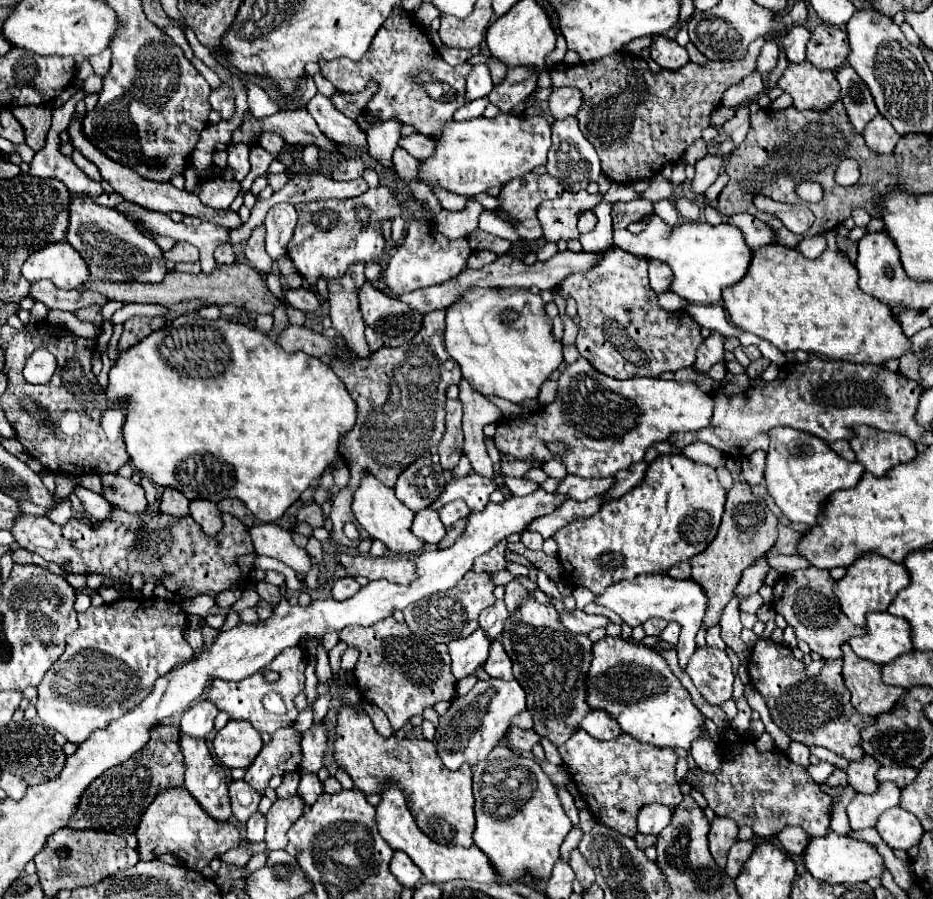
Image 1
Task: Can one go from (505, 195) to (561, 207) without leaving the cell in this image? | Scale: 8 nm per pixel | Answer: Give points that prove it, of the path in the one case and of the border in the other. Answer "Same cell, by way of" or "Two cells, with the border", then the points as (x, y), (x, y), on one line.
Two cells, with the border (543, 238), (543, 228), (537, 217), (538, 208), (546, 200), (556, 199), (557, 197), (560, 197), (565, 191)

